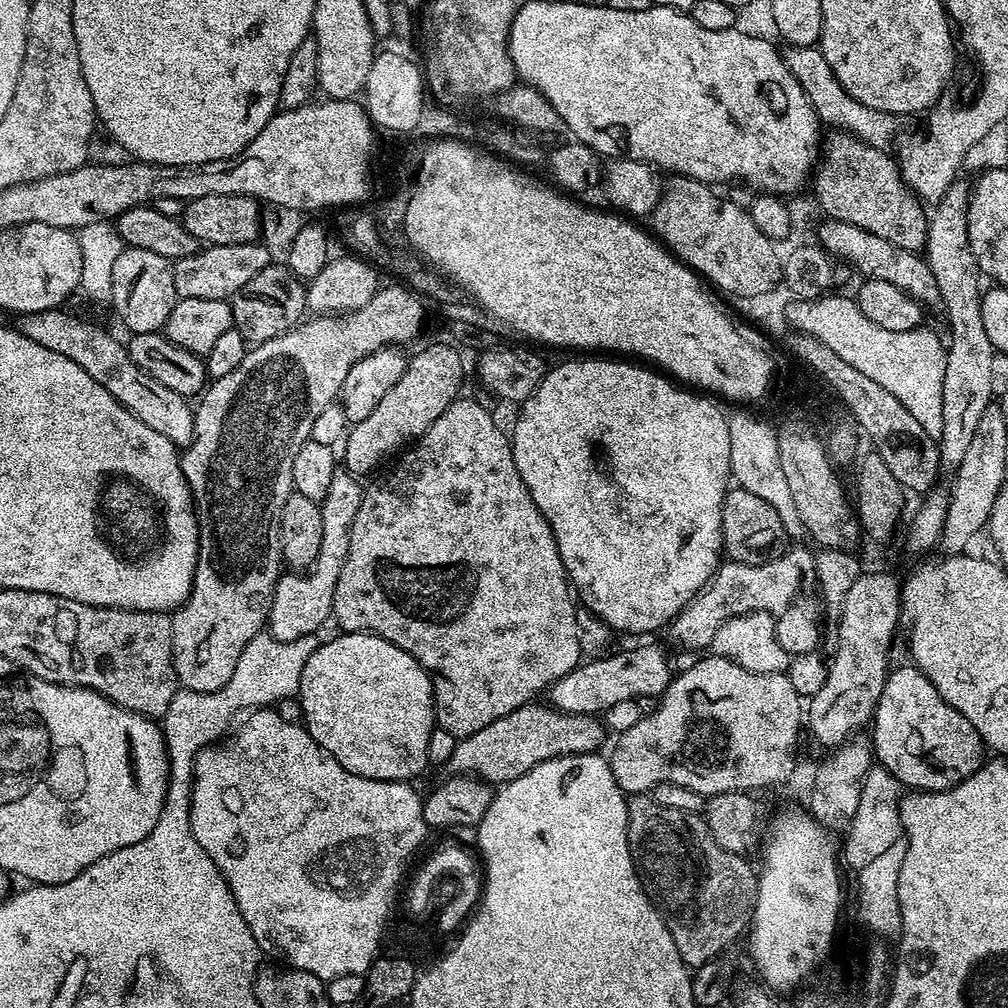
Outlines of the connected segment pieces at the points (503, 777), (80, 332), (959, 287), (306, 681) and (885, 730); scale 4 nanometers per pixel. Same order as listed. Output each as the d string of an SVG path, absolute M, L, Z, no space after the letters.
M547 703L523 704L510 714L482 726L474 734L457 739L456 749L447 767L456 774L471 774L493 786L503 786L522 778L536 764L559 756L577 756L596 752L606 737L606 729L596 716L559 712Z
M59 308L23 313L17 317L16 329L32 342L77 362L78 366L82 366L82 370L86 370L86 374L90 374L90 378L94 378L94 382L98 382L98 386L106 386L106 390L110 390L110 394L114 394L116 401L126 410L130 410L134 418L146 422L150 430L166 434L166 438L170 438L170 442L175 444L177 449L189 448L194 438L196 414L193 405L185 396L170 390L170 386L162 386L162 382L139 368L127 347L123 343L119 344L110 333L103 332L88 320L64 311L65 309Z
M963 178L955 179L929 213L927 242L924 247L934 282L938 282L940 304L948 315L944 354L946 378L942 378L942 434L938 437L940 466L948 474L955 473L956 467L962 462L962 457L974 438L974 429L978 426L982 410L986 410L986 406L994 400L992 367L995 366L997 357L990 346L986 326L982 326L982 273L970 248L968 230L970 196L971 183Z
M344 632L339 635L333 640L326 641L325 644L323 641L317 646L314 654L310 654L310 662L306 662L306 666L302 670L298 701L300 700L300 708L304 711L303 723L306 725L308 733L314 738L314 742L318 742L341 766L350 770L350 774L358 774L362 778L371 780L411 781L413 779L411 776L416 776L423 768L429 767L426 746L430 746L430 734L433 728L437 727L431 675L415 658L406 654L406 650L386 642L381 636L371 636L368 632Z
M893 667L888 673L870 724L871 748L878 763L905 789L946 792L980 769L986 745L978 730L944 701L920 668L907 667Z

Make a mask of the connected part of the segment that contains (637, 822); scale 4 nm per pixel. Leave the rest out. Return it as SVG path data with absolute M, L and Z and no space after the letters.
M636 794L628 800L628 845L630 846L630 854L632 861L636 867L636 873L640 879L640 884L644 887L644 892L652 899L652 904L659 910L661 918L666 922L666 926L670 930L670 934L674 938L674 946L678 946L678 954L689 969L698 970L706 962L715 960L728 947L735 942L736 939L745 935L746 929L752 922L752 907L756 905L756 882L758 872L755 867L752 868L747 864L745 857L738 853L731 853L730 850L723 849L714 840L713 835L707 828L707 822L703 815L694 812L683 812L682 810L674 810L670 806L662 806L662 802L658 802L650 794Z

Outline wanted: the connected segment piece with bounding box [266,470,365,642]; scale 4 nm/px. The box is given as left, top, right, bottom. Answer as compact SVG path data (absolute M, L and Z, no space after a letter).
M347 470L336 471L330 481L330 490L326 490L326 498L320 504L322 550L318 550L318 558L312 563L312 567L307 569L306 574L285 571L272 595L266 628L274 638L278 638L278 642L294 642L298 638L316 636L319 628L330 620L334 586L338 586L338 574L342 574L346 554L350 554L350 530L354 526L358 506L362 506L364 489L365 485Z

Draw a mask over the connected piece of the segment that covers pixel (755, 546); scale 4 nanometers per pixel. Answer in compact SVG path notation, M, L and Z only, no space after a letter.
M739 486L729 487L725 492L720 511L720 543L728 560L739 564L765 564L773 557L785 555L784 539L789 536L782 518L778 518L778 512L770 502L762 502L758 494L750 494L750 490Z

